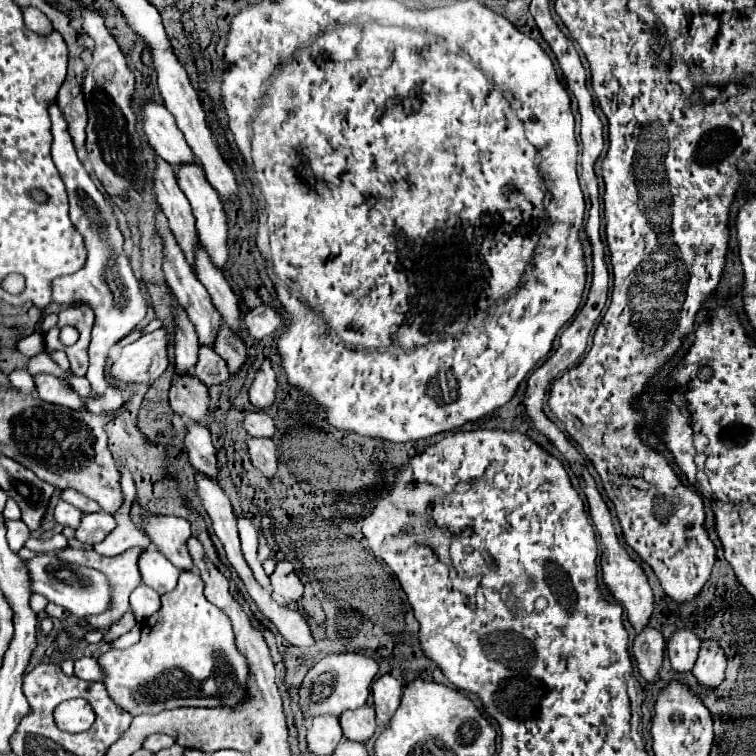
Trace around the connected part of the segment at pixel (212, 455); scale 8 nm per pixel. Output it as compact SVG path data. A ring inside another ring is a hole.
M188 422L188 432L186 432L186 448L190 454L192 466L208 476L210 480L216 482L218 478L218 460L216 460L216 448L212 444L210 430L202 424Z

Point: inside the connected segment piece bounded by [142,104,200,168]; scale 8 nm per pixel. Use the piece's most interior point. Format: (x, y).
(165, 137)

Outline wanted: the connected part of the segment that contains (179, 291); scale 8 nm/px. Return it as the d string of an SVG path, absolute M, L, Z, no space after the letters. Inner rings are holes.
M158 210L156 228L158 228L160 236L164 238L164 272L166 272L166 282L168 282L168 286L172 288L176 300L180 300L180 306L186 310L188 318L192 320L192 324L194 324L194 328L196 328L196 334L198 334L198 338L200 338L200 346L214 348L214 342L216 342L216 328L220 328L222 318L220 318L220 314L216 312L216 308L214 308L214 304L212 304L212 300L210 300L206 288L204 288L204 286L200 284L200 280L192 274L192 270L190 270L190 266L188 266L188 262L186 262L186 258L184 258L180 246L176 244L174 236L172 236L172 232L170 232L170 228L168 228L168 220L166 220L166 216L164 216L162 210Z

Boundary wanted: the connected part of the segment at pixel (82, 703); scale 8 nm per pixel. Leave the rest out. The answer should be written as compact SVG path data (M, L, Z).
M68 700L62 702L54 712L56 724L60 730L79 733L88 730L95 720L92 706L86 700Z

